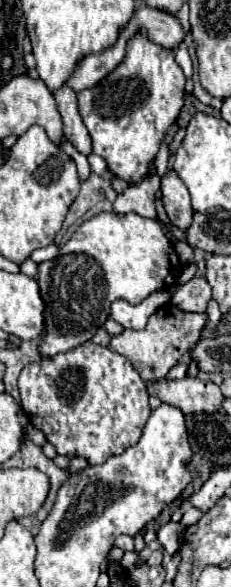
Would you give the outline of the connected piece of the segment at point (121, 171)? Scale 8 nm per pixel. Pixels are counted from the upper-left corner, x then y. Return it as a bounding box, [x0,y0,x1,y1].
[78,35,186,185]

